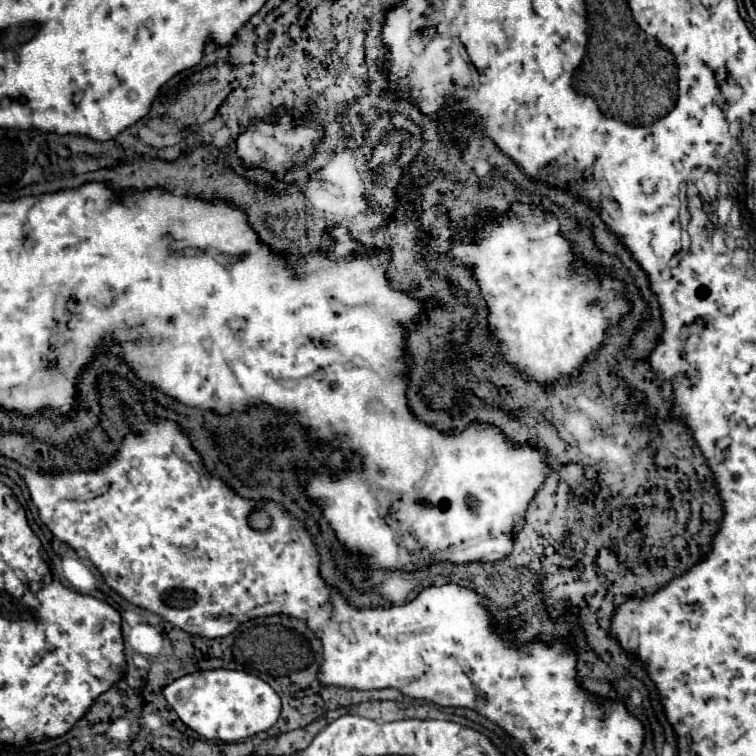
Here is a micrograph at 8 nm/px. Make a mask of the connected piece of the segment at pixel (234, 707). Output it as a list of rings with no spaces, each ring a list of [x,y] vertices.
[[[243,669],[198,670],[187,674],[165,688],[165,698],[183,724],[207,740],[217,738],[223,742],[239,742],[247,736],[269,730],[282,711],[281,700],[273,688],[259,676]]]

